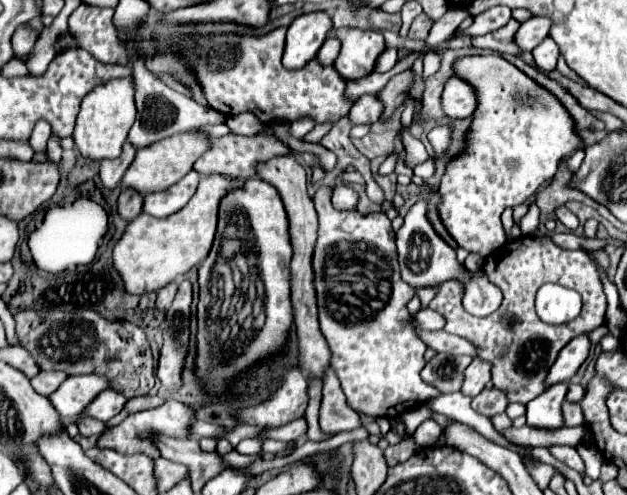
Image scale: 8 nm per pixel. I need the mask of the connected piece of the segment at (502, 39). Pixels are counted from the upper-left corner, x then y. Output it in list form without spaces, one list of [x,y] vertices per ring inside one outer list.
[[[511,18],[503,28],[493,30],[493,32],[483,34],[483,36],[471,38],[473,40],[473,46],[495,50],[495,52],[505,52],[505,54],[513,54],[513,56],[521,56],[523,50],[515,44],[515,32],[519,30],[519,26],[521,24]]]

